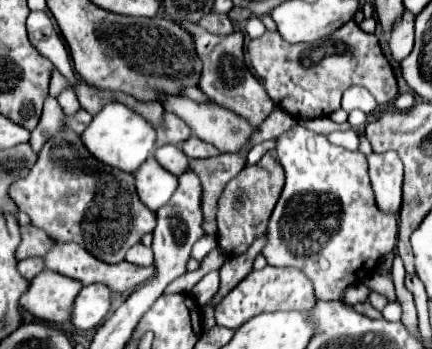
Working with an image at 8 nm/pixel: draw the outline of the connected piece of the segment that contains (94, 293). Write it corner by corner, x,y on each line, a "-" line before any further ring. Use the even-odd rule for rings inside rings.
105,284
83,286
83,290
75,300
71,324
75,324
79,330
97,328
111,312
111,302
113,302
113,292

